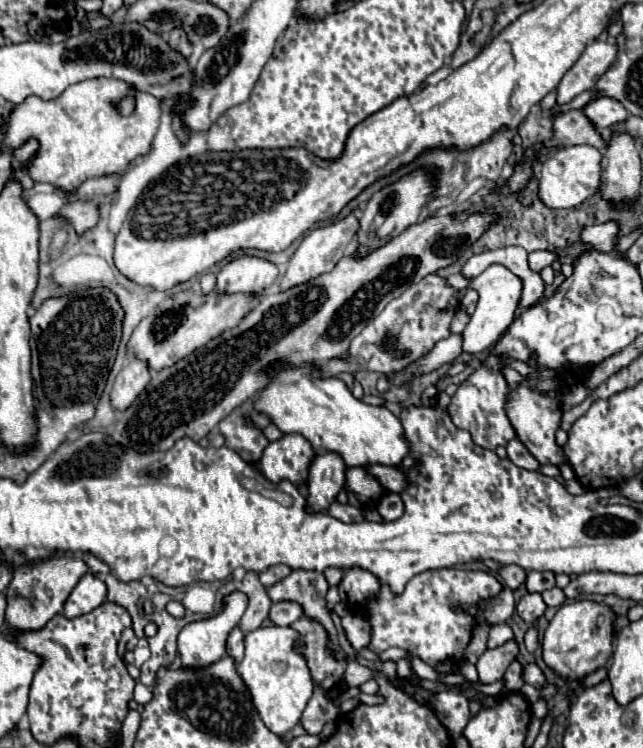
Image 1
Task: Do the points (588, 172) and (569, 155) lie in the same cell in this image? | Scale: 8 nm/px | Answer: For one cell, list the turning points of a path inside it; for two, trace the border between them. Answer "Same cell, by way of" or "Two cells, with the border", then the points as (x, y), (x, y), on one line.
Same cell, by way of (585, 170)

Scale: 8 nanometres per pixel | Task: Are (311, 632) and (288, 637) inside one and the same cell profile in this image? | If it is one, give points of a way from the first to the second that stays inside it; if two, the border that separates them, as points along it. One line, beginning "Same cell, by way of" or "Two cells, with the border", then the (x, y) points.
Two cells, with the border (291, 626), (296, 632), (300, 633), (302, 645), (298, 650), (306, 657), (312, 678), (316, 684)

